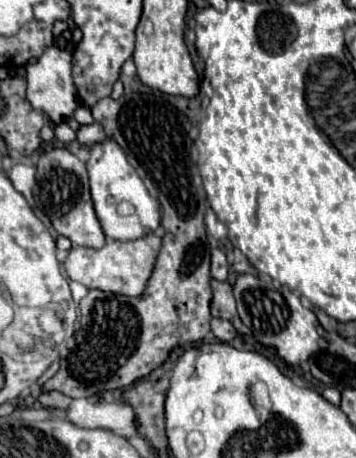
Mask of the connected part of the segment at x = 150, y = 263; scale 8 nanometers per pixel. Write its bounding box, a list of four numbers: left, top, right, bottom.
[64,233,160,297]

